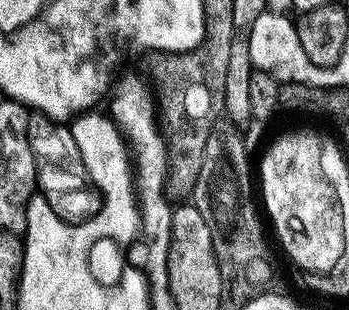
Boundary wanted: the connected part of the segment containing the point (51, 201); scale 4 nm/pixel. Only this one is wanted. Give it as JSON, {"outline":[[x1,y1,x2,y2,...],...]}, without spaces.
{"outline":[[32,111,28,115,28,135,36,160,36,184,39,192,60,218,69,223,79,222,85,216,84,204,88,201,89,186,86,184,88,172,71,128,45,116,44,113]]}

